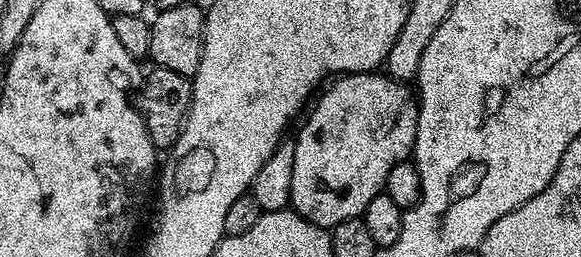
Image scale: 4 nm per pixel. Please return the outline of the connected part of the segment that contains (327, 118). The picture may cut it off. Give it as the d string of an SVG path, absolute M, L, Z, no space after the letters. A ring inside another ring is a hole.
M381 71L346 73L333 83L321 98L316 98L317 106L315 101L308 110L310 113L305 126L297 133L297 141L292 142L295 167L291 171L289 196L293 212L330 231L339 223L364 214L367 203L384 190L391 167L400 161L410 160L417 134L417 98L408 84L396 81Z

